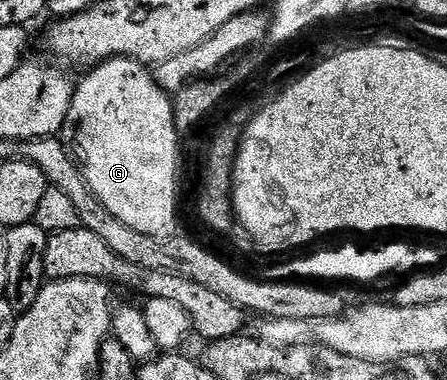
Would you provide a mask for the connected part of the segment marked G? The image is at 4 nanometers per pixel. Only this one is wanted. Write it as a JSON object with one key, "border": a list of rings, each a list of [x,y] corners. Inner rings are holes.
{"border":[[[112,57],[109,61],[104,61],[92,68],[91,73],[82,82],[76,84],[75,94],[69,103],[69,115],[65,126],[66,132],[72,133],[71,141],[69,140],[69,148],[79,163],[85,179],[89,183],[89,187],[93,191],[93,195],[97,195],[97,199],[101,199],[101,203],[105,203],[105,207],[109,207],[112,215],[117,215],[117,219],[121,219],[121,223],[125,223],[128,227],[133,227],[133,231],[141,231],[141,235],[154,235],[157,239],[165,239],[166,237],[176,236],[179,225],[179,217],[175,214],[175,180],[179,177],[179,140],[181,134],[175,128],[175,106],[172,98],[160,89],[155,83],[155,74],[142,61],[134,61],[131,57]]]}

